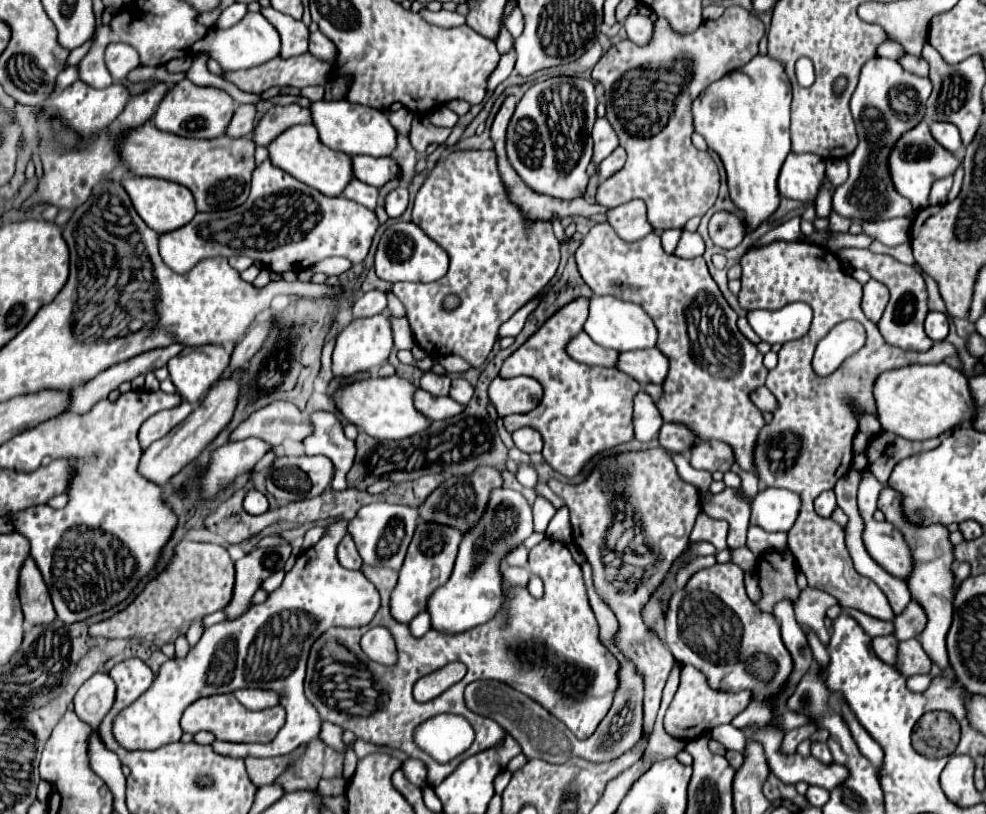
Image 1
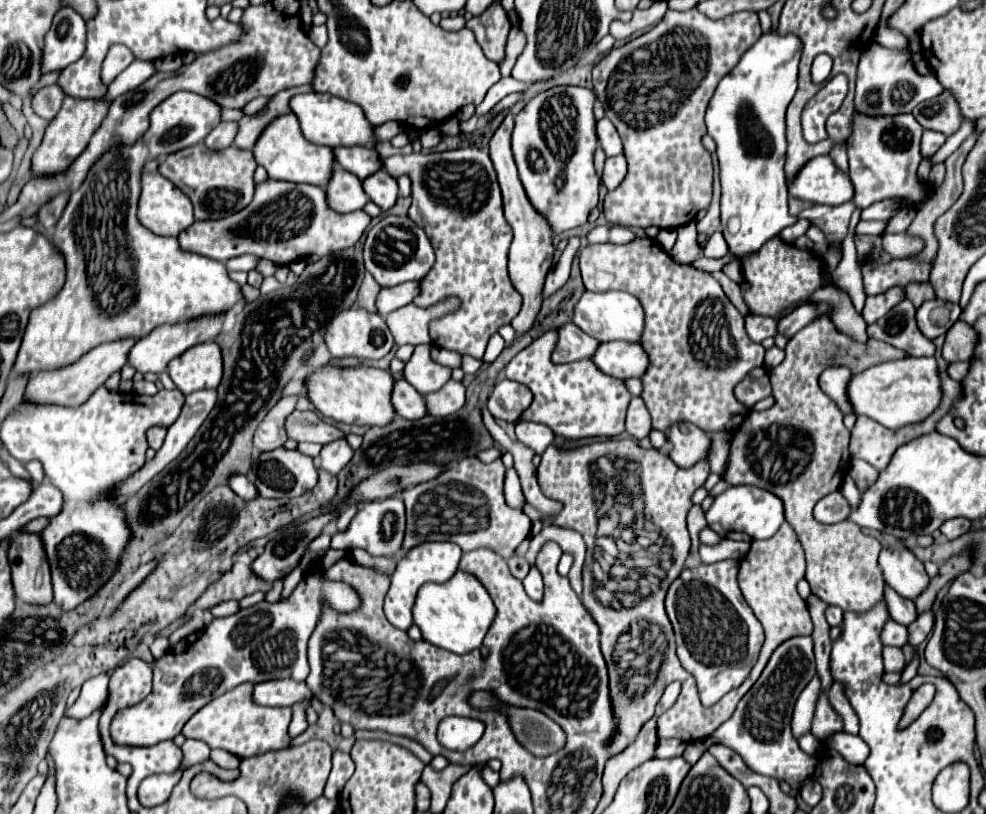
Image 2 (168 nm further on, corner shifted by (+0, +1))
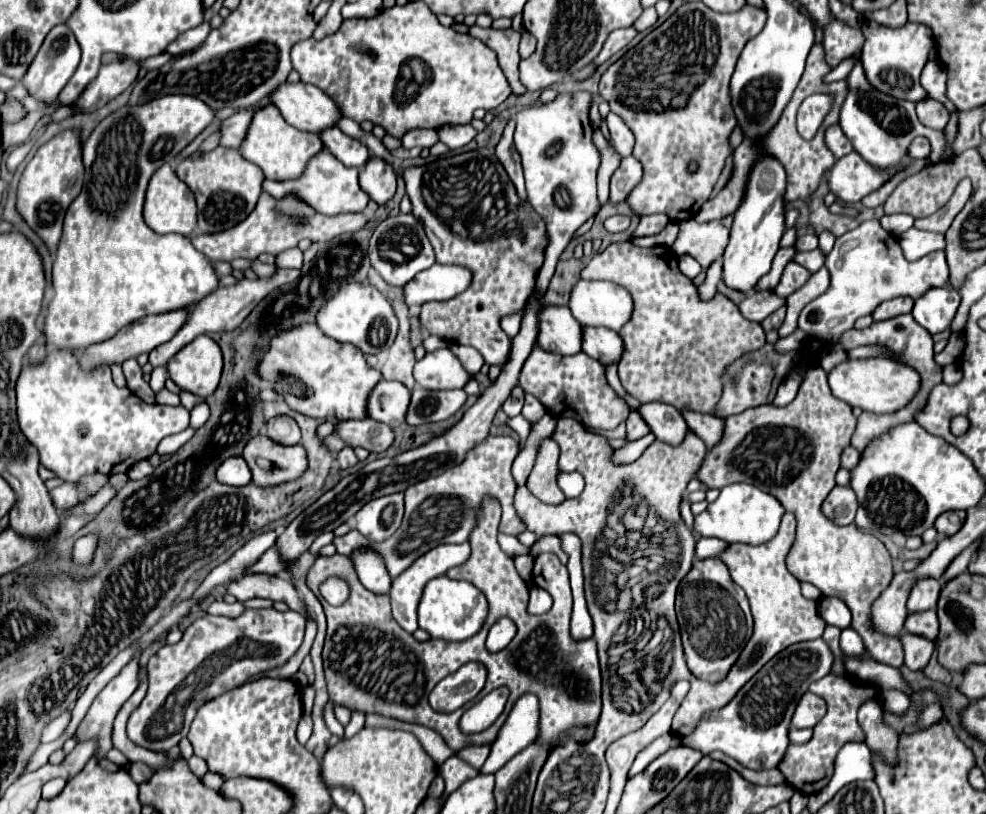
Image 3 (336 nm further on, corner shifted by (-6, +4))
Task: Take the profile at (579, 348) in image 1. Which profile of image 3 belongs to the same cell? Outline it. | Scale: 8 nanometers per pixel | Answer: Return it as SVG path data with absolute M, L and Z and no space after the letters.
M545 307L539 313L537 343L559 355L577 355L583 345L583 327L571 315L569 307Z

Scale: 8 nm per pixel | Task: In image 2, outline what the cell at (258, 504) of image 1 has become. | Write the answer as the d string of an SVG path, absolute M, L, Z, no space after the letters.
M241 474L229 478L229 488L231 488L237 496L241 496L241 498L245 498L245 500L253 500L253 498L257 498L257 490L255 490L255 486L253 486L245 476L241 476Z

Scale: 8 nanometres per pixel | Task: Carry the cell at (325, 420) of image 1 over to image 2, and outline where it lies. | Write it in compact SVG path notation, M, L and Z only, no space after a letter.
M335 440L331 444L325 444L321 450L321 468L331 472L331 474L339 474L339 470L353 458L353 450L347 444L347 440Z

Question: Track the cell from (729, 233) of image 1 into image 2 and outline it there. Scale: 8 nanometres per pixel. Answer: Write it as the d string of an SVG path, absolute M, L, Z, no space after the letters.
M721 232L711 234L711 238L709 238L709 242L705 244L705 250L703 250L705 258L723 258L723 256L727 256L727 252L729 250L725 246L725 240L723 240Z

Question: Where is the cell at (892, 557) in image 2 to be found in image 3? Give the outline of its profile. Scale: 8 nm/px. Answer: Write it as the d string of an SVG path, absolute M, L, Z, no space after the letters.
M925 577L925 579L917 579L909 591L909 599L907 599L907 609L909 613L915 611L927 611L933 609L937 605L937 597L939 597L941 585L937 579L933 577Z

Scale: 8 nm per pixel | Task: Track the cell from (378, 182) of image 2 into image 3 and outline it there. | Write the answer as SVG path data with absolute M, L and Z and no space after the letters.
M371 159L361 171L359 171L359 185L367 191L367 195L377 201L379 205L387 203L395 195L395 171L391 165L379 159Z

